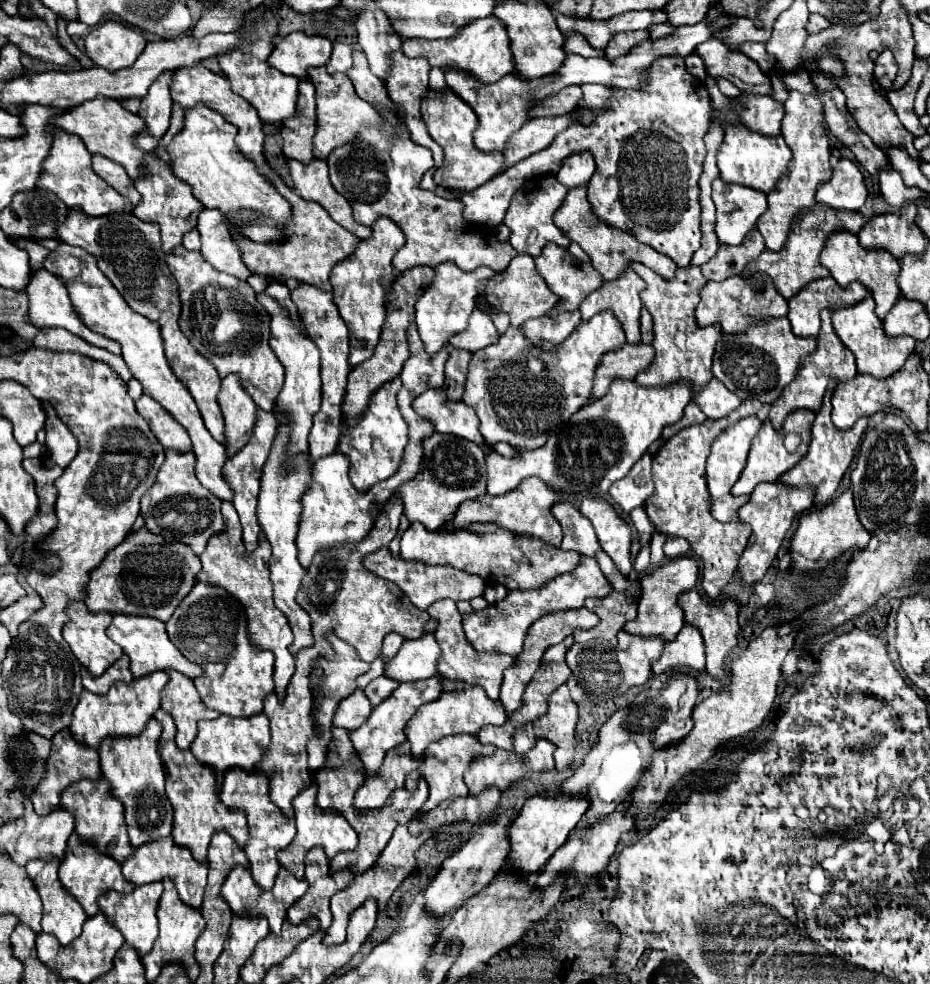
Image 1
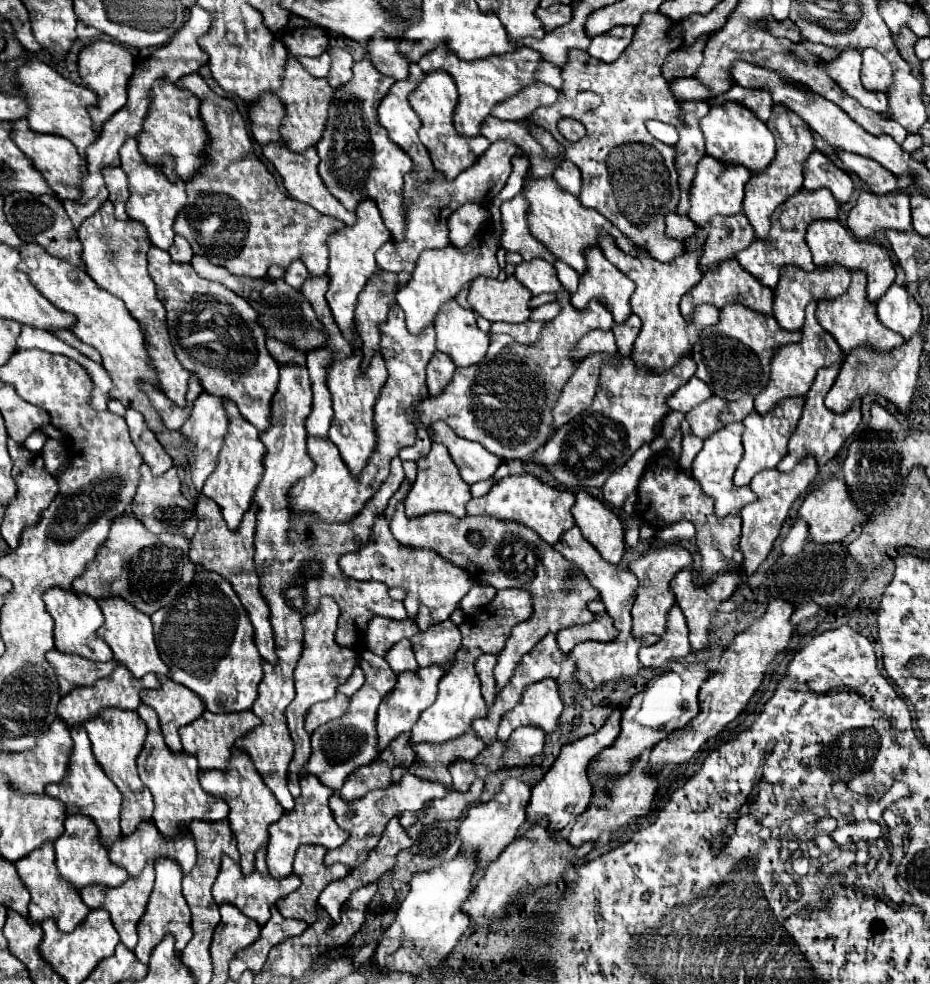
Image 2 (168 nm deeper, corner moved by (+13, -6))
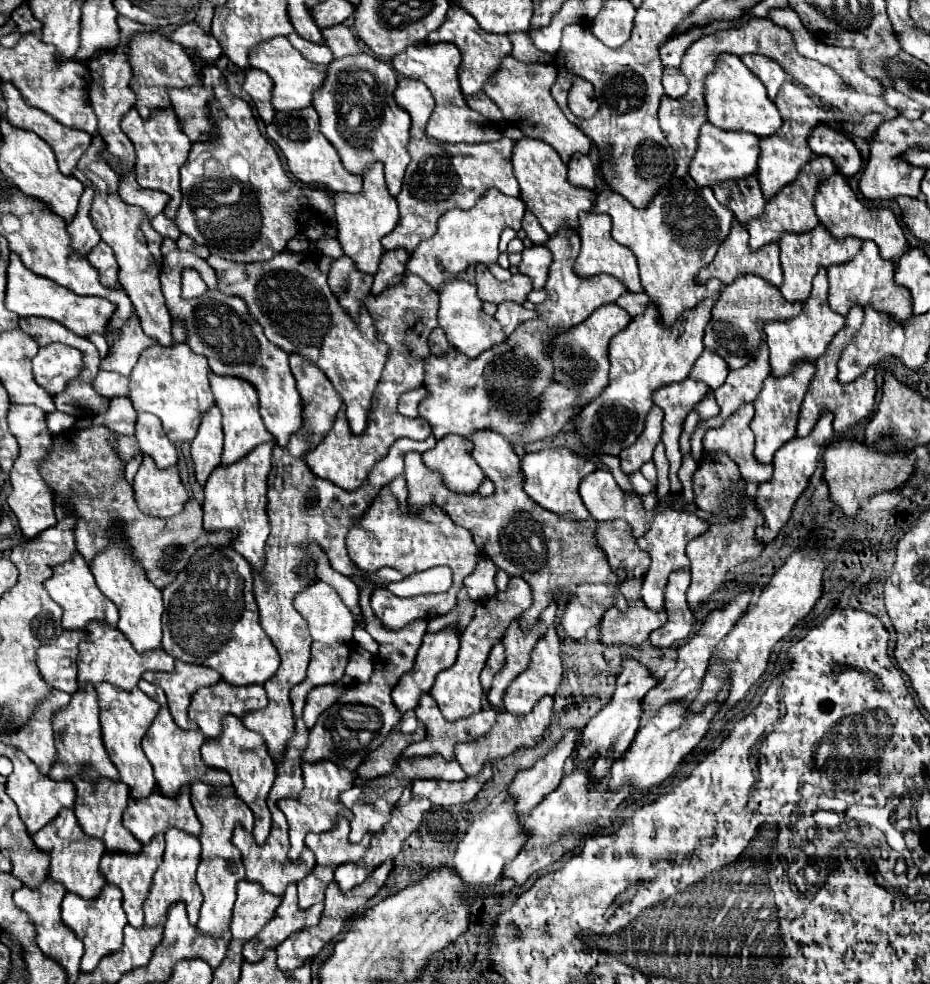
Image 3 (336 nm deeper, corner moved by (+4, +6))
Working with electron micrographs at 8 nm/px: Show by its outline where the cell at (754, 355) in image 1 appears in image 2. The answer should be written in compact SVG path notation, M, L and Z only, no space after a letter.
M726 304L720 308L720 320L714 326L706 326L696 344L692 346L692 358L698 366L696 376L708 384L714 396L722 400L740 400L742 396L758 396L766 388L770 378L770 358L776 348L798 342L800 332L788 332L770 314L758 314L742 304Z

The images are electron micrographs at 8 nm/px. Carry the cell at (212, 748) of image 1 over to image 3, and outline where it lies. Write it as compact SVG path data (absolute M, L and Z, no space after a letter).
M217 682L215 686L195 692L189 706L189 718L197 722L205 738L217 738L223 732L223 716L233 714L241 718L243 714L265 706L267 696L263 686L235 688L225 682Z

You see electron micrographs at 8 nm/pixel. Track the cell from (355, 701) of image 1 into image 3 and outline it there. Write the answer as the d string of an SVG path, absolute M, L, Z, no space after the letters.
M343 678L339 684L327 684L327 686L317 686L309 692L307 696L307 704L303 710L303 720L307 724L307 728L313 728L319 714L325 712L331 704L335 704L339 700L339 696L351 686L351 678Z

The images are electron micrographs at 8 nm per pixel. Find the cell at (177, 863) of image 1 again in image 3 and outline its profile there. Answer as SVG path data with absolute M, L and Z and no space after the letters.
M183 786L179 796L177 798L167 798L159 792L159 788L155 788L155 792L145 798L145 800L131 800L129 802L129 808L125 810L123 814L123 826L141 842L141 844L147 844L153 836L157 836L159 832L167 832L167 828L179 828L187 834L193 834L193 836L199 836L201 832L201 824L199 824L199 818L191 806L191 792L189 792L189 786Z

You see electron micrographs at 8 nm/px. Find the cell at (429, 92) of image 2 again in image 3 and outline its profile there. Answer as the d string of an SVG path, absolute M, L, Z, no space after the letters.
M439 42L433 46L423 44L423 46L407 48L403 54L395 56L391 60L391 64L399 74L421 80L431 90L431 94L435 98L435 110L433 110L429 124L427 124L429 136L433 136L439 142L449 142L449 144L459 144L459 142L477 144L477 142L499 140L503 136L501 128L467 106L467 100L463 98L461 88L459 88L459 80L457 80L459 60L461 60L461 52L455 48L455 44Z

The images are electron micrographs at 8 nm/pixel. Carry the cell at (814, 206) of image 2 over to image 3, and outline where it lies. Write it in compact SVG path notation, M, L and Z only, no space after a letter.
M813 156L811 162L807 162L803 166L803 170L799 172L799 176L787 184L777 196L773 196L767 206L763 216L759 216L759 220L751 220L751 224L747 224L747 232L749 232L749 248L751 250L761 250L767 244L779 242L783 232L791 232L791 234L807 234L811 232L815 226L819 226L819 220L815 216L815 208L813 208L813 200L815 200L815 192L819 190L821 180L827 180L829 176L833 176L837 172L837 168L831 164L829 158L825 156Z

